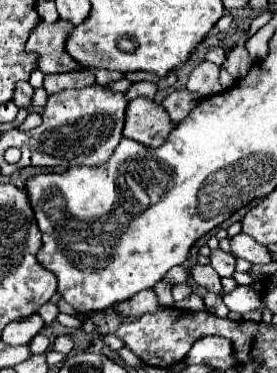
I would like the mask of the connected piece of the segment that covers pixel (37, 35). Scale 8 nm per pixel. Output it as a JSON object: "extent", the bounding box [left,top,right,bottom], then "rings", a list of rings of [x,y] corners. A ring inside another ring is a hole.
{"extent":[27,21,83,73],"rings":[[[57,21],[53,25],[39,23],[39,27],[31,33],[27,51],[39,53],[39,69],[43,73],[67,73],[79,71],[83,67],[65,51],[65,41],[71,31],[71,23]]]}

